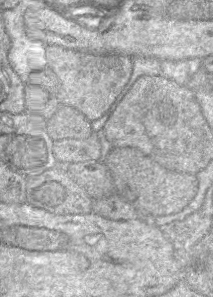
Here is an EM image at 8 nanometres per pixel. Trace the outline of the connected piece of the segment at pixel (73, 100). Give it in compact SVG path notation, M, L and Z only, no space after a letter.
M47 46L46 57L48 67L60 80L60 89L56 94L60 105L77 109L90 122L108 112L133 73L133 57L121 54L90 54L60 46Z

